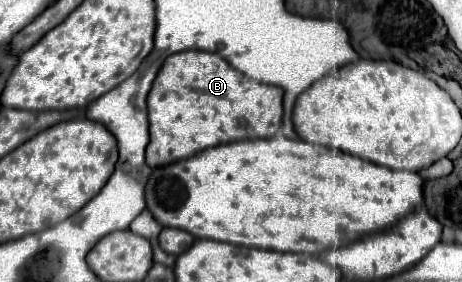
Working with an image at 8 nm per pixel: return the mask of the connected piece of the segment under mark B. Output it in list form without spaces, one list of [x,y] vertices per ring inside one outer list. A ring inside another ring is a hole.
[[[187,50],[171,54],[147,96],[149,134],[147,166],[165,166],[195,156],[195,152],[253,138],[273,138],[283,122],[283,90],[251,80],[233,70],[219,54]],[[245,120],[245,126],[239,122]]]

